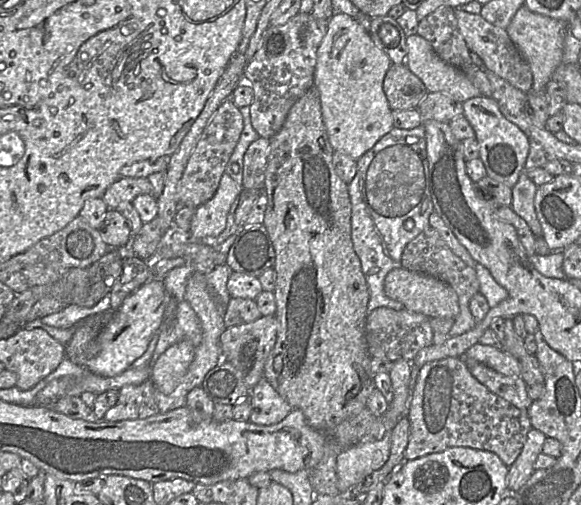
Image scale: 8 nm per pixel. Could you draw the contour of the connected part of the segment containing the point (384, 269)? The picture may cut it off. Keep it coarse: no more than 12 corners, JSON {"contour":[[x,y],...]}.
{"contour":[[423,125],[356,160],[351,239],[368,313],[434,213]]}

